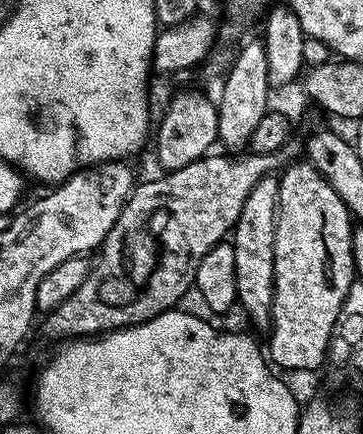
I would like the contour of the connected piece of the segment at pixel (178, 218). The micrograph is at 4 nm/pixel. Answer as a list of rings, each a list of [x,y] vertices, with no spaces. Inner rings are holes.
[[[291,137],[269,156],[240,154],[228,161],[227,155],[209,154],[190,162],[190,166],[182,166],[182,170],[164,172],[157,180],[137,183],[132,189],[124,208],[118,214],[118,222],[106,234],[104,243],[98,249],[100,257],[89,267],[88,277],[58,306],[53,312],[43,317],[44,332],[53,336],[56,342],[67,342],[73,338],[95,338],[105,332],[113,332],[119,328],[133,328],[135,324],[146,322],[163,312],[173,311],[176,304],[187,292],[193,291],[198,262],[214,250],[214,246],[225,243],[226,237],[236,227],[242,214],[242,206],[250,194],[250,190],[264,176],[279,173],[290,164],[299,161],[306,152],[303,137]]]

